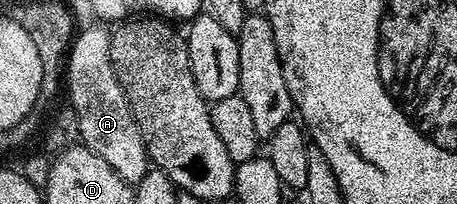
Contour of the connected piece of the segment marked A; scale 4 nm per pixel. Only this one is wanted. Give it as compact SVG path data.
M84 29L75 34L66 58L66 93L68 89L70 107L78 117L79 140L134 187L150 168L148 148L116 78L116 67L110 63L110 33L104 29Z

